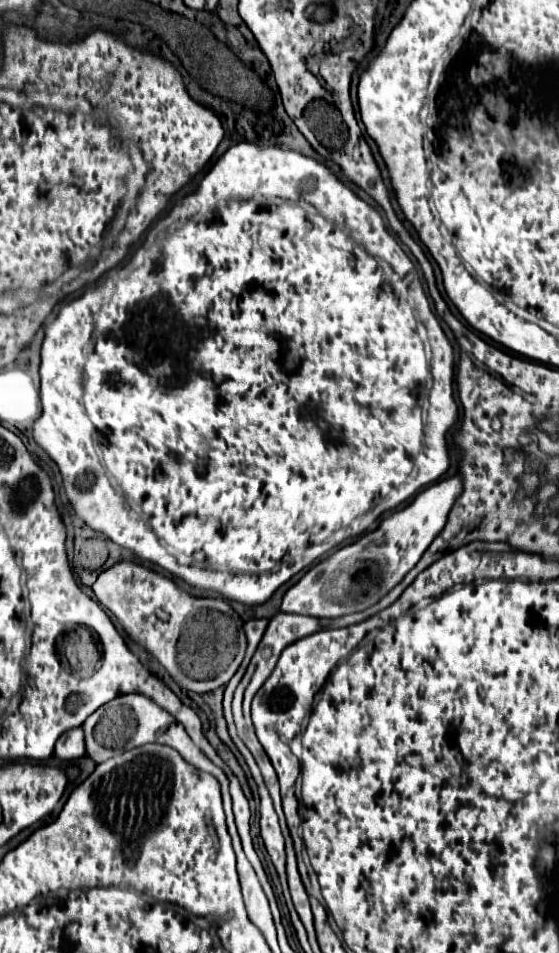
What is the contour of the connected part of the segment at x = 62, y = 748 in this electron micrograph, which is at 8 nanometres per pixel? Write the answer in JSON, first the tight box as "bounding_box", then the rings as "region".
{"bounding_box":[55,729,85,761],"region":[[[71,729],[71,733],[63,733],[59,741],[55,743],[55,757],[63,761],[75,761],[85,755],[85,741],[83,741],[83,729]]]}

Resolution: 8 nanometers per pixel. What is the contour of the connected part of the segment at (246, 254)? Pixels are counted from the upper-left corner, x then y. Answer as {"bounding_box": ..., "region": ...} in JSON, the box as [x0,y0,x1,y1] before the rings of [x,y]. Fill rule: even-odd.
{"bounding_box":[33,143,457,607],"region":[[[239,143],[227,149],[197,189],[177,199],[167,217],[163,217],[163,233],[159,233],[155,245],[138,248],[128,265],[108,272],[104,281],[65,303],[57,317],[45,325],[39,365],[43,413],[33,425],[33,439],[59,467],[65,495],[75,515],[91,531],[103,533],[141,561],[163,567],[195,589],[215,591],[223,599],[249,607],[265,603],[293,575],[332,553],[346,539],[365,533],[383,511],[397,508],[423,485],[439,479],[451,465],[445,435],[457,421],[453,345],[433,313],[417,275],[413,261],[387,231],[379,211],[351,191],[327,163],[315,161],[285,145]],[[271,199],[303,199],[315,209],[303,209],[297,201]],[[410,283],[415,305],[409,297]],[[157,331],[159,335],[169,331],[169,339],[165,341],[163,355],[149,355],[149,351],[157,351]],[[127,349],[141,353],[141,359],[127,363]],[[335,378],[342,390],[341,400],[335,400]],[[151,531],[159,541],[151,541]]]}

